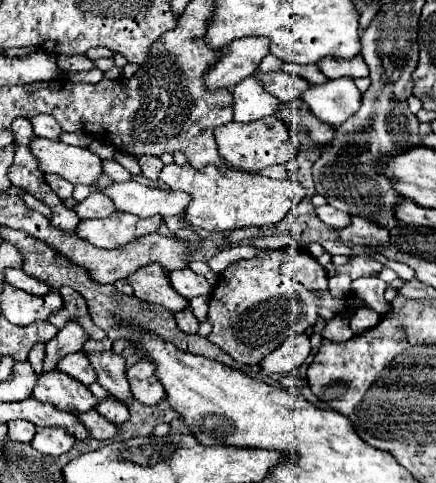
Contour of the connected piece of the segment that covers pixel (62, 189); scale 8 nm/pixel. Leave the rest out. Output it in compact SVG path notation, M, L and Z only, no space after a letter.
M45 174L45 182L55 190L55 194L61 200L67 200L73 196L73 184L69 184L65 178L61 178L57 174Z

